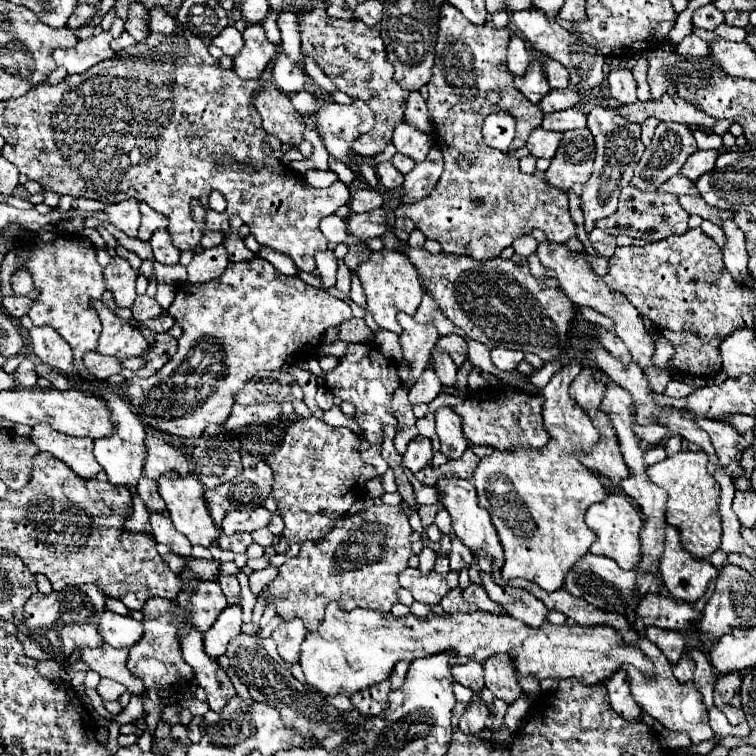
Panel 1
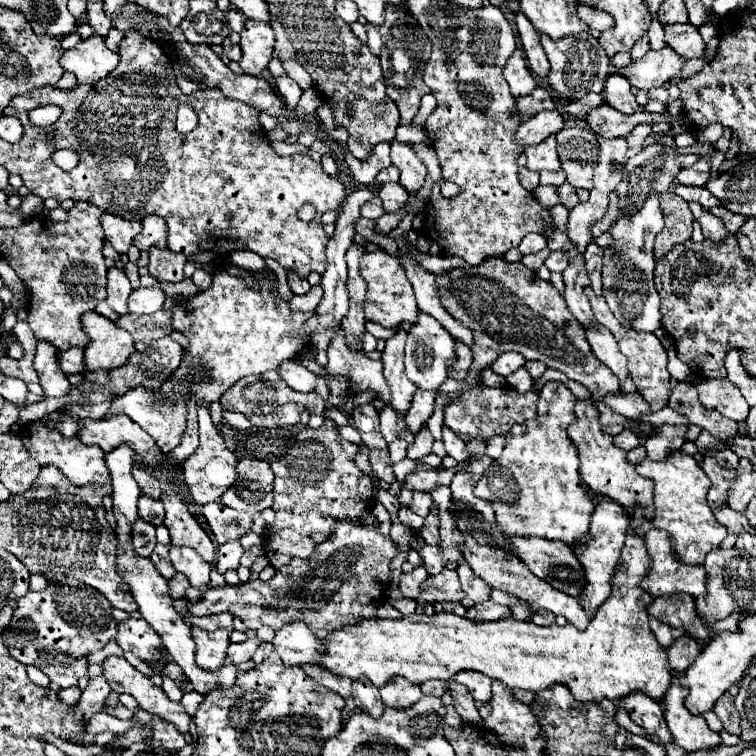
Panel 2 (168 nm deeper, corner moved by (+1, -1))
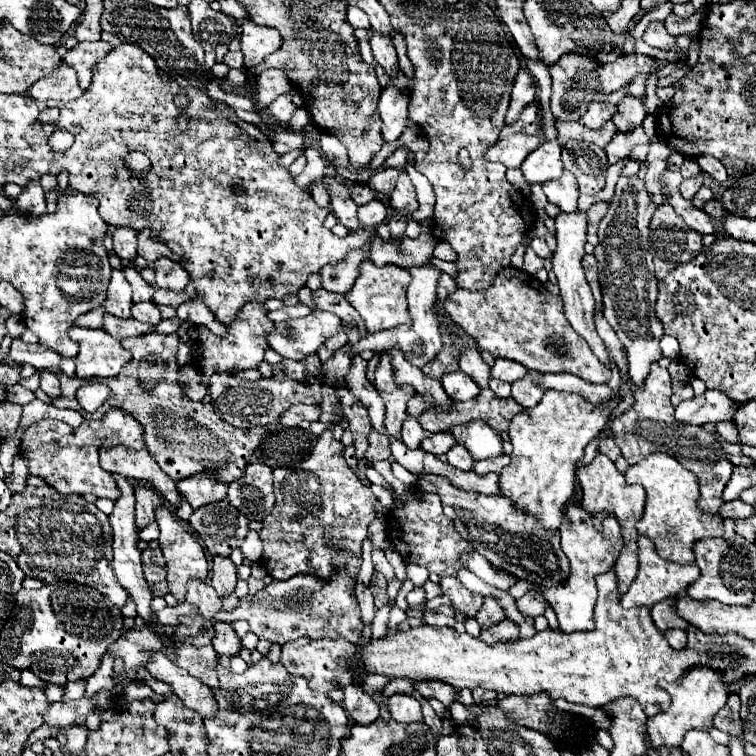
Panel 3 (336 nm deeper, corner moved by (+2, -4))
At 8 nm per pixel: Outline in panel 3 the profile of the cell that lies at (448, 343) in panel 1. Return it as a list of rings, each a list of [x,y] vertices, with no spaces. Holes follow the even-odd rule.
[[[462,370],[444,374],[440,382],[442,382],[446,394],[448,394],[452,400],[472,400],[472,398],[478,396],[478,392],[480,392],[478,384],[476,384],[468,374],[464,374]]]

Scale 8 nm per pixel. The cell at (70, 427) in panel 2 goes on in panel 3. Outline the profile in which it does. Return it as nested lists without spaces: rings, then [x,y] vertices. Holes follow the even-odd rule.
[[[114,446],[110,450],[100,450],[100,466],[106,472],[118,472],[126,478],[144,480],[156,488],[166,502],[178,506],[180,494],[174,480],[158,466],[148,450],[134,450],[130,446]]]

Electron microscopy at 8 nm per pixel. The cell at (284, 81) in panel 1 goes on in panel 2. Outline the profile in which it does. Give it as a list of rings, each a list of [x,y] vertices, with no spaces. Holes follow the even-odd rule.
[[[277,77],[275,87],[277,87],[277,93],[283,97],[283,103],[287,105],[287,109],[295,109],[303,93],[299,85],[289,77]]]

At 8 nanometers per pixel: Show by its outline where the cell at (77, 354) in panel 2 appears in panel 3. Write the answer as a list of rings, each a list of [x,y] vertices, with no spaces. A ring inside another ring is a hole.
[[[20,338],[14,339],[10,346],[9,356],[14,362],[20,364],[32,364],[34,368],[54,368],[60,366],[64,360],[58,352],[52,348],[46,348],[42,344],[24,344]]]

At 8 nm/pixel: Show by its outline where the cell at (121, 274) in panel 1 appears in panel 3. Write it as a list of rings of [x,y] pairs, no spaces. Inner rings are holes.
[[[112,270],[112,280],[108,286],[104,308],[108,314],[118,318],[130,318],[132,308],[132,288],[124,278],[122,270]]]

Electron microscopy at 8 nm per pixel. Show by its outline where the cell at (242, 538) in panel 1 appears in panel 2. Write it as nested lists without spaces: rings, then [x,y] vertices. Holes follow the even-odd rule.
[[[229,541],[225,545],[219,545],[217,547],[217,561],[215,561],[217,571],[225,573],[229,569],[237,569],[241,555],[243,555],[243,547],[239,545],[239,541]]]

